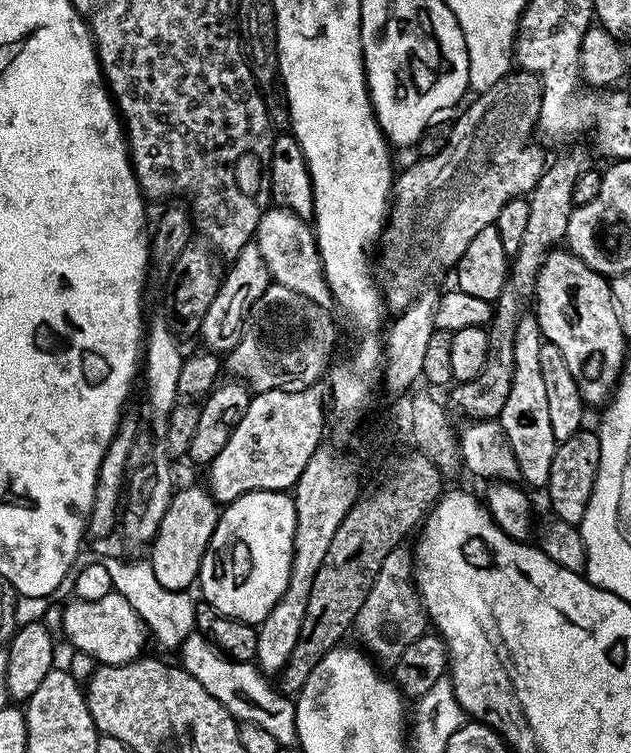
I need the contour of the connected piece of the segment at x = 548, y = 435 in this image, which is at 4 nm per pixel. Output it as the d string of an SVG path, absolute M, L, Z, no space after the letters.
M525 314L518 322L518 330L514 334L514 382L510 382L510 394L506 397L506 406L502 406L502 414L498 419L510 442L510 450L514 450L514 458L518 458L520 480L529 489L544 490L548 486L550 465L554 462L558 441L550 426L546 381L542 379L542 366L538 363L541 343L540 327L535 315Z

